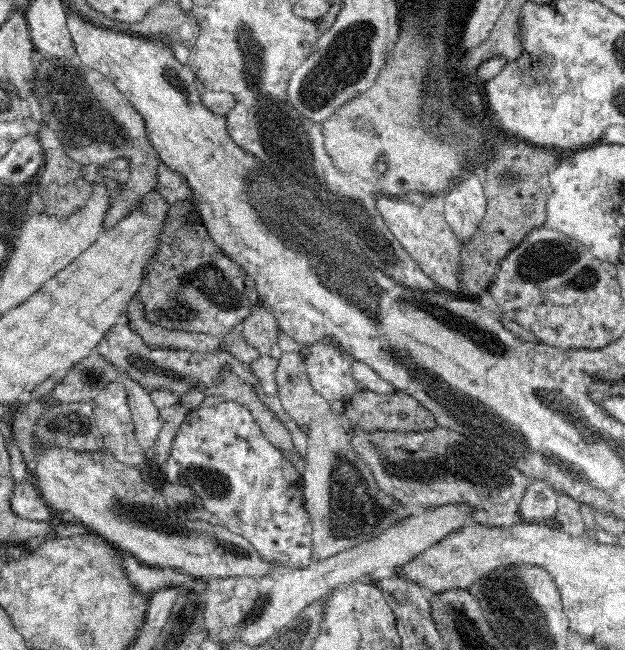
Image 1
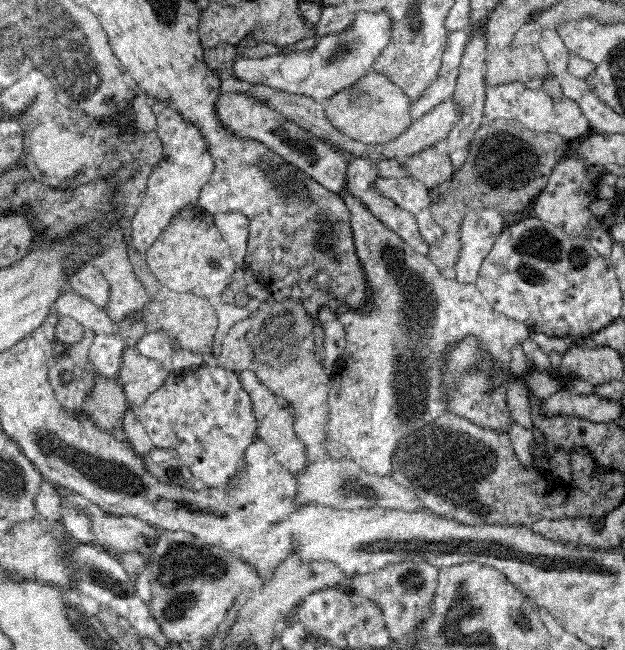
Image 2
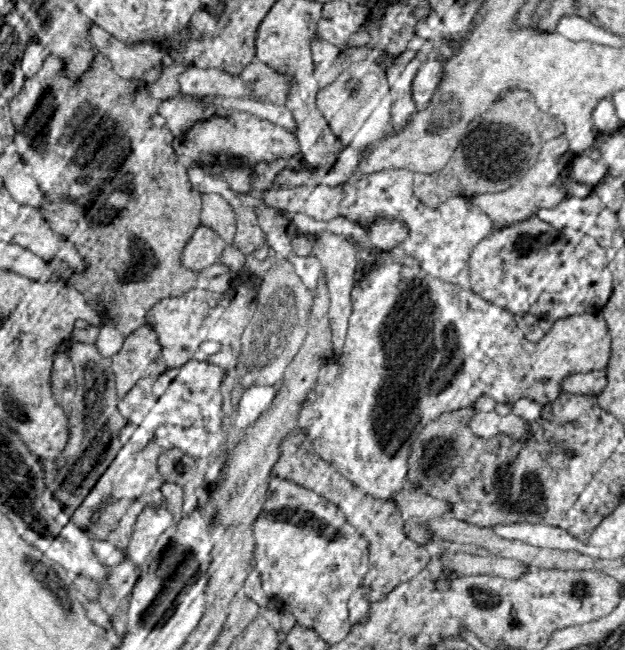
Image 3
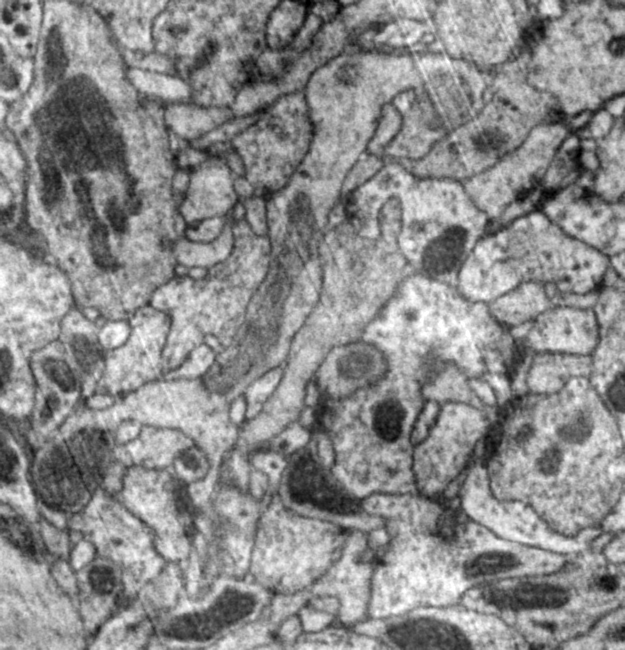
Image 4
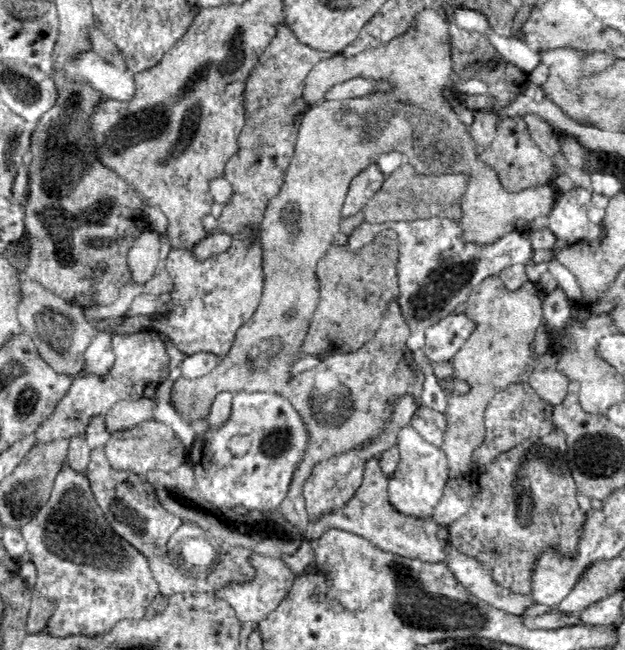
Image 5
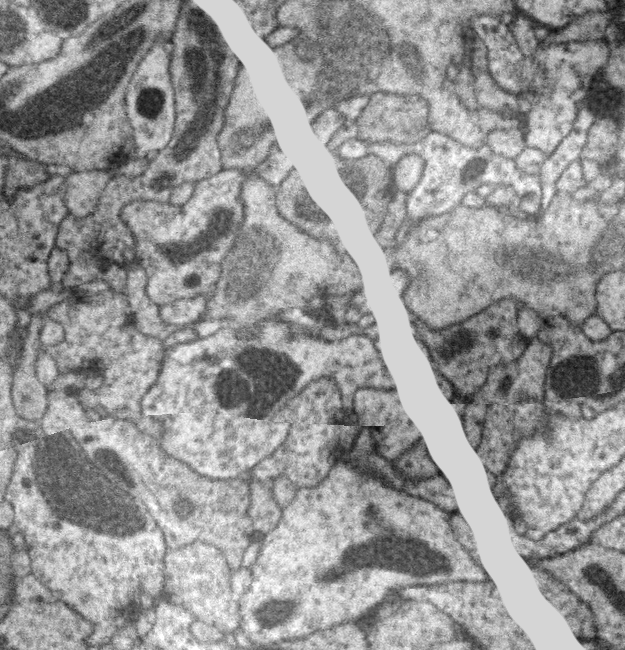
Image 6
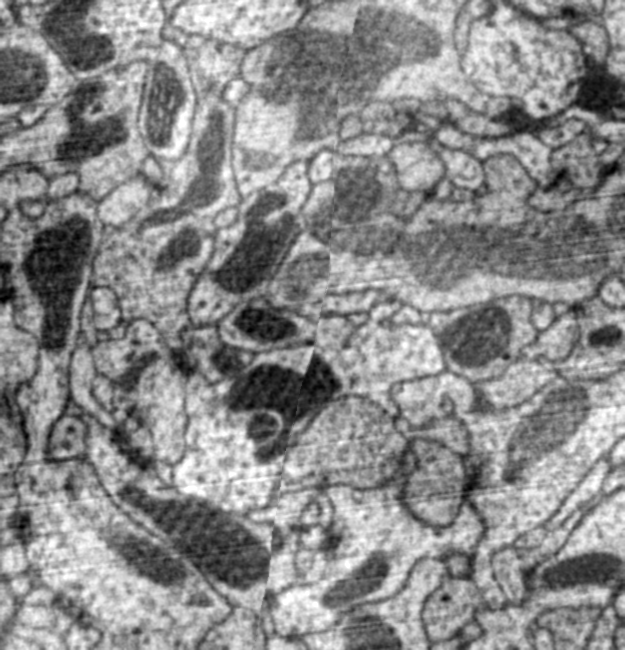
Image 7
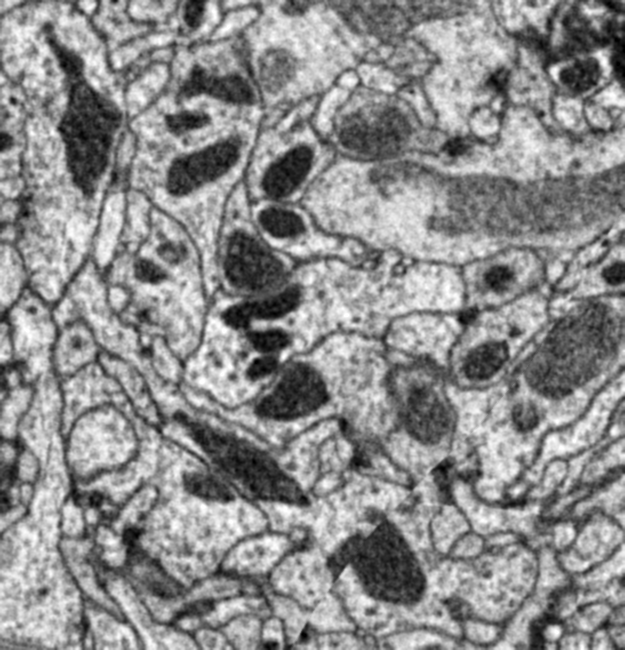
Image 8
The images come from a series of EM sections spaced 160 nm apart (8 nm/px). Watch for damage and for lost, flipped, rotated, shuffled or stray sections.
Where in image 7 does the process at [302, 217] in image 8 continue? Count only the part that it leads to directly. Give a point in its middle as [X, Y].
[254, 325]

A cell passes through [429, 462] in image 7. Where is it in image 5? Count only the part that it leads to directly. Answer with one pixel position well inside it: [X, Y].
[456, 502]

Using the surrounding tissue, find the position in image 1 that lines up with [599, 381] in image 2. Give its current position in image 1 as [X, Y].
[609, 380]

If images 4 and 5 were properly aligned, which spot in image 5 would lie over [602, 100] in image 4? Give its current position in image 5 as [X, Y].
[605, 173]

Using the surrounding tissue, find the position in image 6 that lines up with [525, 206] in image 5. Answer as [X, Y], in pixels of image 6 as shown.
[506, 143]

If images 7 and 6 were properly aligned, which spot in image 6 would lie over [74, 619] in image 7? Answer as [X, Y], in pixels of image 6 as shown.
[40, 557]

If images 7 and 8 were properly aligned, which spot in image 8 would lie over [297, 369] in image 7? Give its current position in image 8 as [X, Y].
[324, 289]

